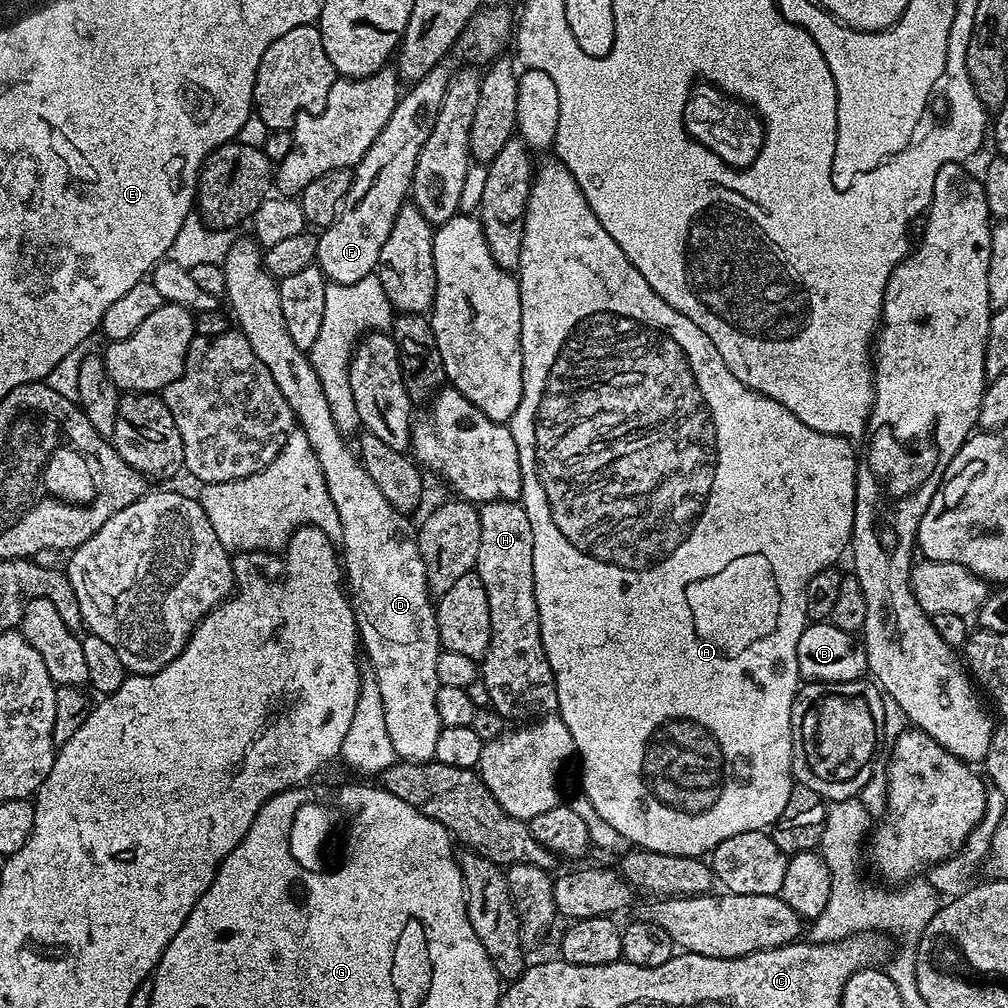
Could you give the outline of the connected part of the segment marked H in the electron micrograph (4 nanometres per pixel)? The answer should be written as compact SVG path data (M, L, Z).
M504 502L494 504L481 504L480 509L480 525L482 526L482 538L478 546L478 558L476 559L476 567L474 569L478 578L482 578L482 586L486 586L486 598L490 602L490 646L488 653L482 658L478 672L482 677L482 683L488 691L488 702L491 711L497 712L499 716L504 717L505 721L512 722L531 722L537 717L545 716L548 713L556 712L556 703L558 702L558 694L556 693L556 683L554 682L554 674L550 670L550 662L546 658L546 650L542 646L542 630L540 629L540 619L538 618L538 602L534 598L534 530L530 530L530 518L523 514L508 512L509 505Z

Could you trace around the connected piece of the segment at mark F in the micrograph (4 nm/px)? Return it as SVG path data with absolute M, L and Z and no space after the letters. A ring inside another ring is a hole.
M441 66L430 70L411 85L412 92L401 95L390 122L382 126L382 134L374 138L370 150L356 164L352 185L340 203L336 221L319 233L316 242L316 264L331 283L353 284L375 273L382 246L390 238L390 226L394 226L398 210L409 199L418 154L426 138L430 138L434 118L444 101L450 79L446 69Z

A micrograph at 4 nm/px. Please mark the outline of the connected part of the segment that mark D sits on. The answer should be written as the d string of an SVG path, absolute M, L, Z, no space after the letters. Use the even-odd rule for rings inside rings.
M237 239L222 263L226 274L226 301L228 300L229 306L232 307L231 315L234 317L235 327L240 335L246 338L246 342L250 342L250 350L258 354L262 366L270 370L270 378L274 378L278 390L282 390L282 398L286 398L299 431L306 434L318 458L328 493L334 502L334 510L338 510L338 540L339 543L344 543L342 572L346 577L346 595L356 619L356 631L363 655L364 652L368 655L368 664L372 667L369 668L371 675L376 677L378 691L382 694L382 710L386 714L386 730L390 734L390 742L401 761L410 764L429 763L436 755L438 734L442 727L440 708L436 705L436 699L439 698L440 692L442 693L438 678L438 658L442 649L436 621L436 604L428 590L426 566L416 545L413 525L404 524L405 517L396 512L383 497L374 479L370 478L358 459L357 453L344 445L345 433L340 431L330 414L330 406L326 402L322 384L318 382L318 374L314 374L314 366L308 361L308 352L298 350L298 346L294 346L290 338L290 330L286 330L286 317L282 315L282 298L277 277L271 276L264 268L261 245L257 244L255 239L247 239Z

